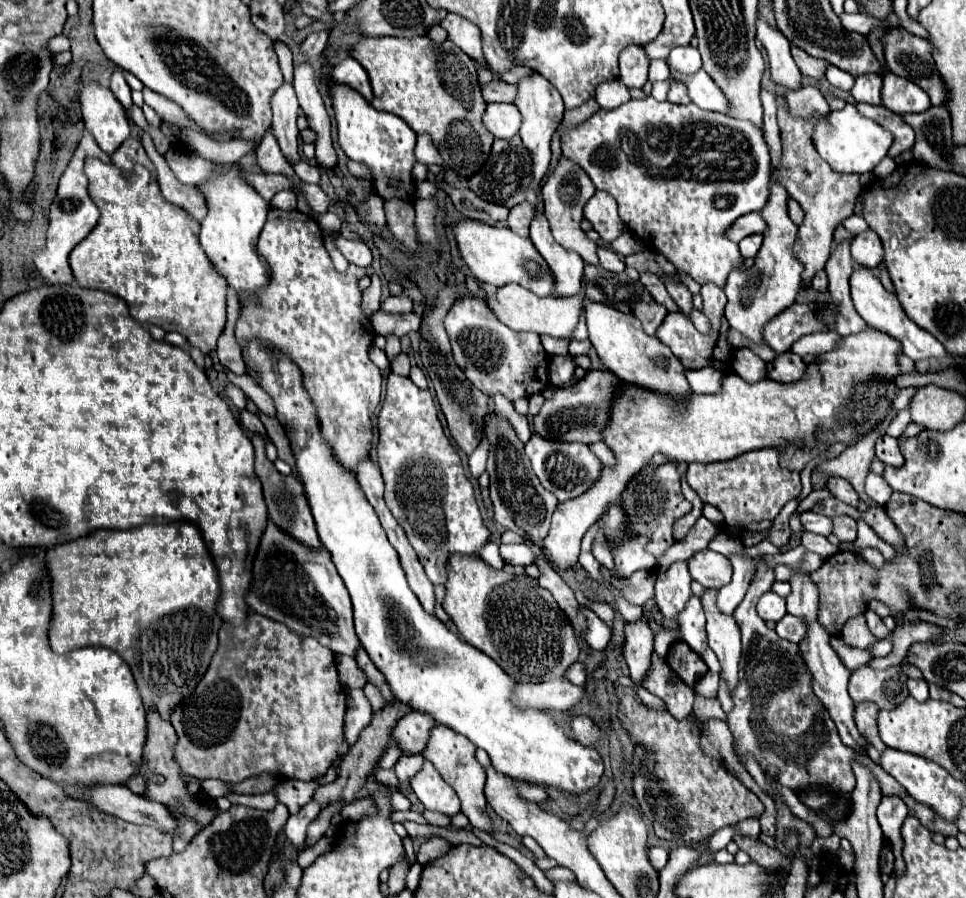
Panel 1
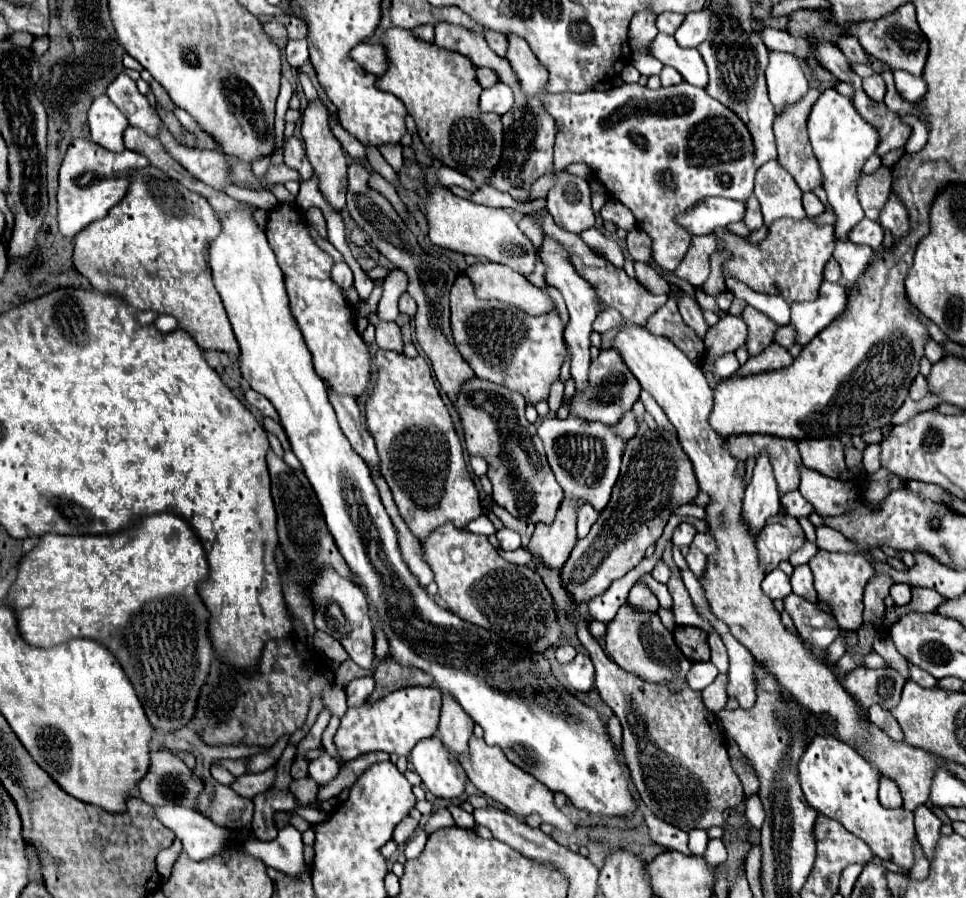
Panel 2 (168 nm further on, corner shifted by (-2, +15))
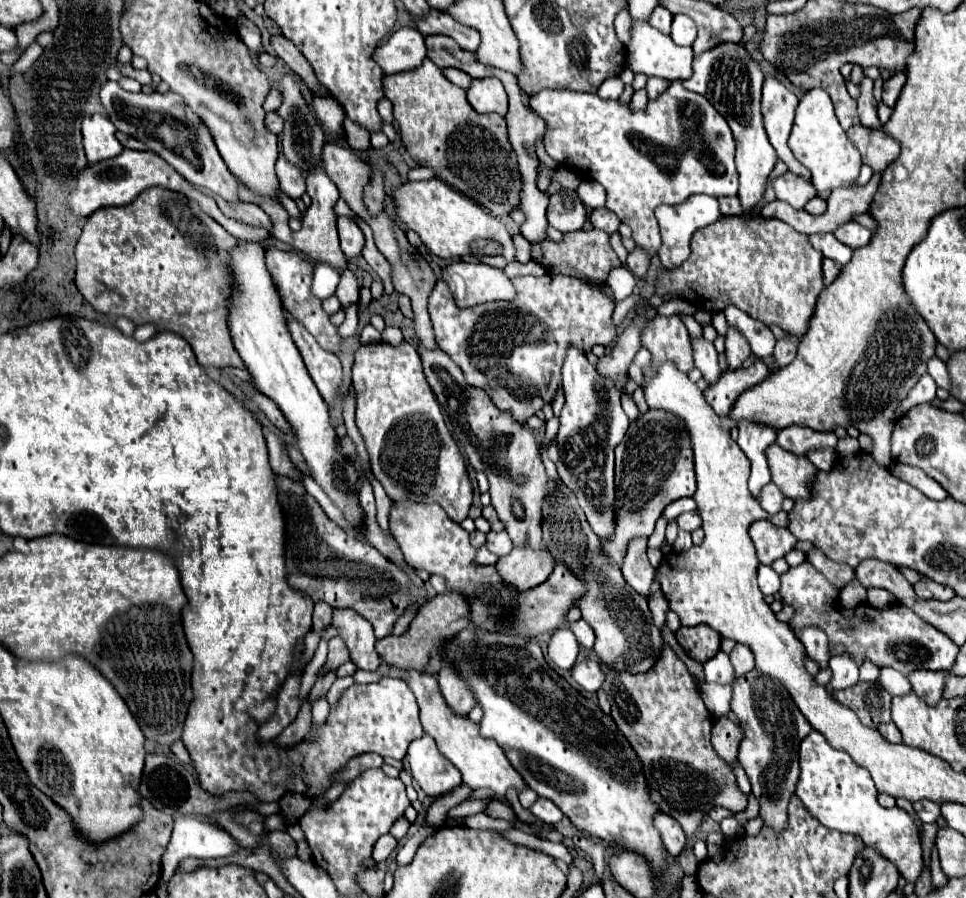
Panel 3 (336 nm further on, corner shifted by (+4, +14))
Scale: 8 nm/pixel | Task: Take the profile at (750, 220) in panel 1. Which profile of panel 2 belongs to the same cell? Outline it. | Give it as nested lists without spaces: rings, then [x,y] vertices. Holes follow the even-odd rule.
[[[711,198],[699,202],[695,208],[677,216],[693,234],[711,234],[717,228],[725,228],[731,222],[741,222],[745,216],[745,202],[735,202],[727,198]]]

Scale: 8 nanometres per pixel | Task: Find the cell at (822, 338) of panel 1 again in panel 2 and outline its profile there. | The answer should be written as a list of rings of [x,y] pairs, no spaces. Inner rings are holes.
[[[791,324],[781,326],[781,328],[775,332],[775,342],[781,344],[781,346],[785,346],[785,348],[791,348],[791,346],[795,344],[795,340],[797,340],[797,330],[795,330]]]

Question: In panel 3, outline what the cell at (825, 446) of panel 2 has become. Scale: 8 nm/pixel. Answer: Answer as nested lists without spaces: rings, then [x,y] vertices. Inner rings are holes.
[[[791,425],[791,427],[785,427],[777,433],[777,443],[783,449],[789,449],[791,453],[805,455],[811,449],[835,447],[837,445],[837,435],[835,433],[817,433],[813,429]]]

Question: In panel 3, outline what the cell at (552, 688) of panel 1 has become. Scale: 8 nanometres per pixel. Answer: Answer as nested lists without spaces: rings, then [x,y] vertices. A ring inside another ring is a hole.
[[[591,659],[575,663],[571,669],[571,675],[585,691],[599,691],[599,687],[605,681],[605,673],[601,671],[601,665]]]

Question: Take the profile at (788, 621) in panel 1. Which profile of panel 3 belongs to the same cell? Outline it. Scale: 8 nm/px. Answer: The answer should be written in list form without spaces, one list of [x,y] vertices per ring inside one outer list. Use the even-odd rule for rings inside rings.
[[[807,627],[799,633],[799,641],[803,643],[807,657],[817,661],[819,669],[827,669],[829,667],[829,649],[827,649],[827,637],[825,633],[821,633],[821,629],[817,627]]]

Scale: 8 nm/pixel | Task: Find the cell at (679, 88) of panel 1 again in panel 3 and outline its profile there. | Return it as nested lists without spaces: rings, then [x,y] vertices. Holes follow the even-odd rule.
[[[649,77],[649,81],[647,81],[647,95],[649,95],[649,101],[653,101],[653,99],[657,99],[665,89],[667,89],[667,81],[665,79],[659,79],[659,77]]]

